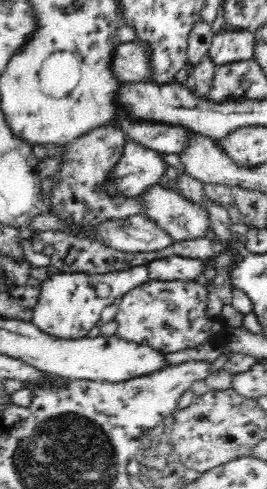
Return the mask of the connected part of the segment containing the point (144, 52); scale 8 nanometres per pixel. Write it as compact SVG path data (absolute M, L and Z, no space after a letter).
M137 38L131 42L120 42L113 48L111 59L112 73L122 84L151 82L150 49L146 42Z

